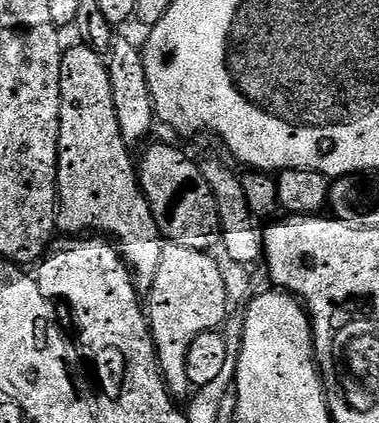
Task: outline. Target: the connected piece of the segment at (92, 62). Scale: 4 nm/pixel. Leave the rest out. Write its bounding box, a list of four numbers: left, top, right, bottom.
[57,42,166,294]

